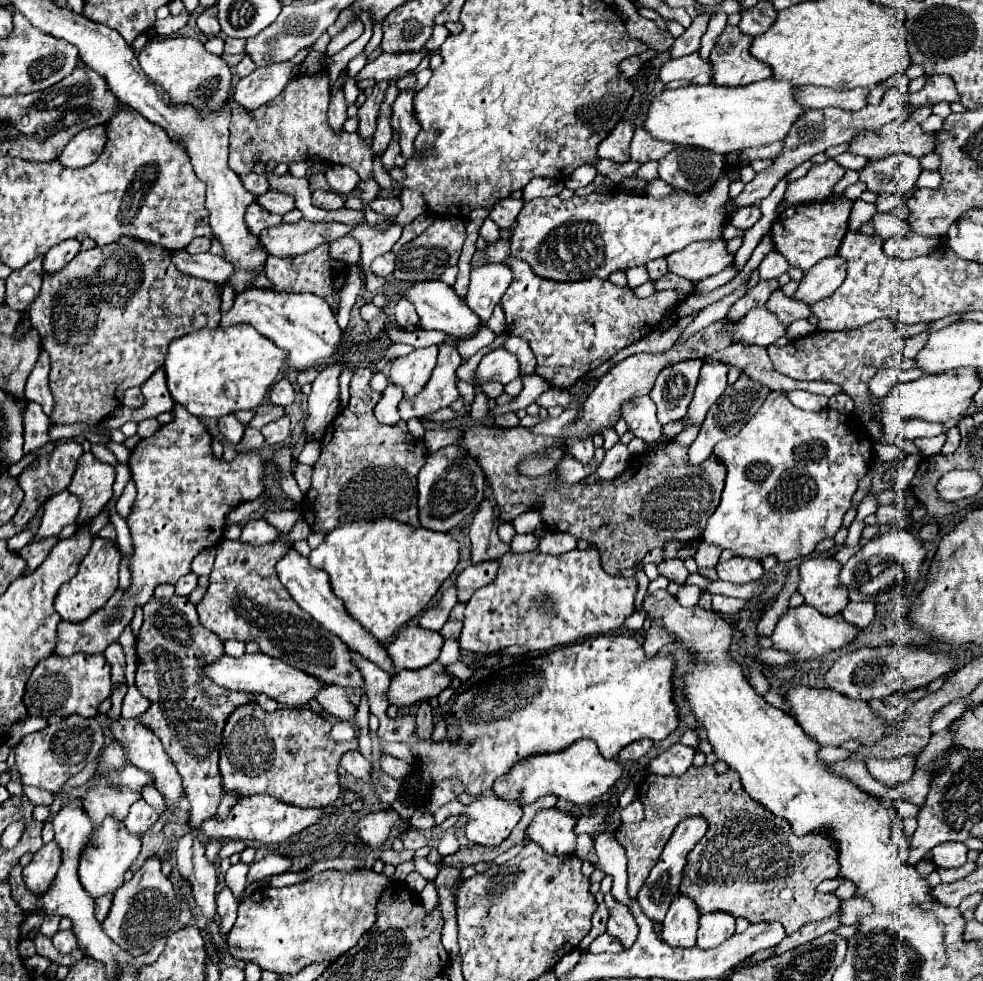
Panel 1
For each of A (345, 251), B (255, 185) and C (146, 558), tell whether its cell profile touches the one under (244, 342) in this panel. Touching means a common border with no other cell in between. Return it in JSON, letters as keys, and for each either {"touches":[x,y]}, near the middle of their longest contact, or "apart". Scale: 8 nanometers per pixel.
{"A":"apart","B":"apart","C":{"touches":[187,411]}}

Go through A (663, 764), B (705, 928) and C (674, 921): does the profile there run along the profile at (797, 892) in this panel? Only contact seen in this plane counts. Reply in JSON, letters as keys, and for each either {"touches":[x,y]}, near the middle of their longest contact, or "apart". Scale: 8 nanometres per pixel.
{"A":{"touches":[669,775]},"B":{"touches":[720,911]},"C":{"touches":[692,901]}}

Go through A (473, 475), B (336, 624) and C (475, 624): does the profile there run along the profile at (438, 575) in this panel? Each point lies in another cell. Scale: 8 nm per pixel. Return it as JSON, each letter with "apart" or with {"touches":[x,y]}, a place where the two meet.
{"A":{"touches":[434,529]},"B":{"touches":[342,601]},"C":"apart"}

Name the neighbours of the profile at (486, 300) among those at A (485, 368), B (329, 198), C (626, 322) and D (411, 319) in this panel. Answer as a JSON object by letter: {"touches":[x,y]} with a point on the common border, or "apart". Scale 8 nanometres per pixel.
{"A":"apart","B":"apart","C":{"touches":[510,282]},"D":"apart"}

